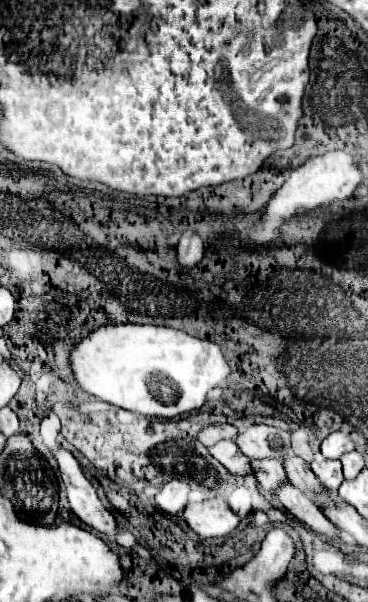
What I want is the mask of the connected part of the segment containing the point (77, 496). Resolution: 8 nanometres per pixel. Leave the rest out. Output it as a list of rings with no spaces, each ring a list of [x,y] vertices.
[[[62,446],[56,448],[54,458],[58,462],[58,470],[60,476],[66,484],[66,492],[68,492],[68,502],[72,512],[92,530],[102,532],[112,536],[118,528],[114,516],[104,508],[104,504],[100,502],[94,486],[88,482],[88,478],[82,472],[82,466],[78,464],[78,460]]]

